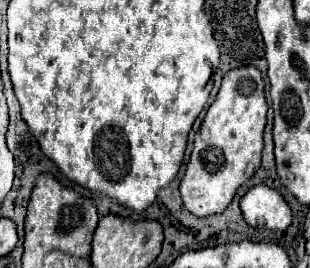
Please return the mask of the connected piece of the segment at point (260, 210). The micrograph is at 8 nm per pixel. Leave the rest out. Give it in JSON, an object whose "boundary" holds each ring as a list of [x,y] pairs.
{"boundary":[[[264,184],[250,188],[242,196],[240,208],[242,208],[244,220],[252,228],[284,232],[292,222],[292,214],[284,198],[276,190]]]}

